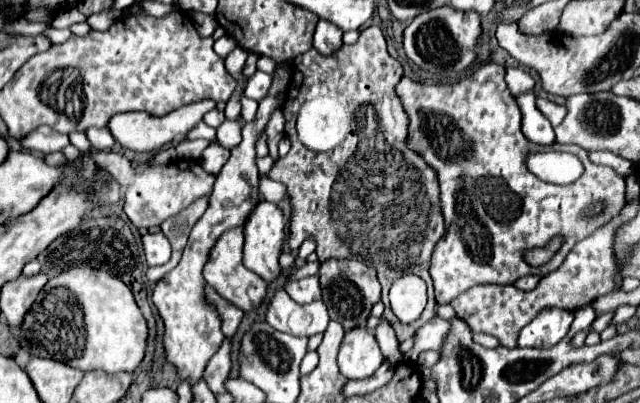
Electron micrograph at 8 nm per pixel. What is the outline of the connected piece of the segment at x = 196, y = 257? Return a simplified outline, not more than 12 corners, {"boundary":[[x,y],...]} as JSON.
{"boundary":[[279,99],[219,171],[179,265],[157,283],[165,361],[203,379],[225,335],[207,303],[205,267],[227,229],[261,201],[255,139]]}

